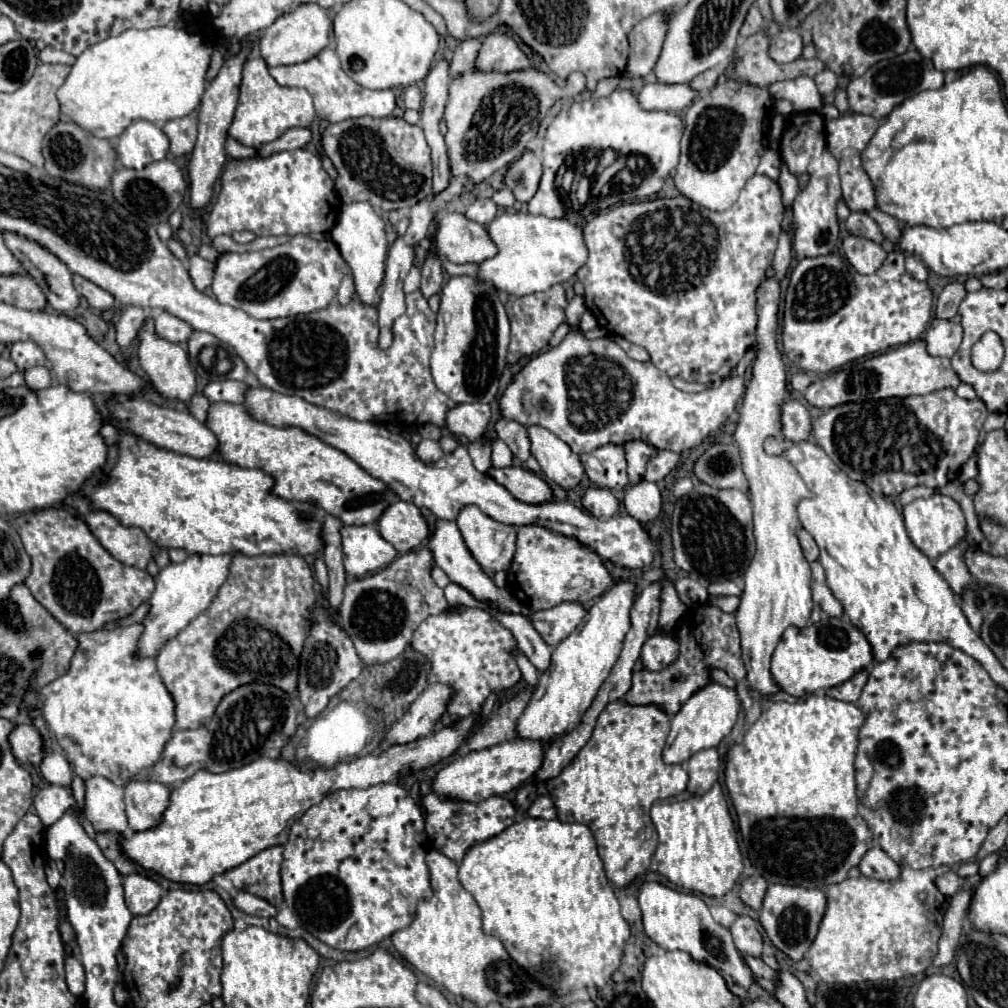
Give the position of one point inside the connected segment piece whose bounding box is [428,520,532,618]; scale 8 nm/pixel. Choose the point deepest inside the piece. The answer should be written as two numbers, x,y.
450,552

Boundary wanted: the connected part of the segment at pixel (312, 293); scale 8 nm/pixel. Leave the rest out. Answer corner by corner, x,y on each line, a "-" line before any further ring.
298,234
290,242
274,248
242,254
220,254
210,288
218,302
242,308
246,314
258,320
274,320
326,308
336,298
340,280
346,272
348,264
342,260
342,254
338,252
334,242
314,240
306,234

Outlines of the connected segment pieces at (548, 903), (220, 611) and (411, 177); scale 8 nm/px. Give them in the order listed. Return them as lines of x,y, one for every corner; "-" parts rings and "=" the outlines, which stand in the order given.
526,816
498,836
470,846
458,866
458,880
480,906
484,932
500,938
508,954
546,988
564,996
576,988
602,988
620,966
630,926
620,914
618,898
606,880
594,836
586,824
=
236,554
230,562
228,580
220,586
210,608
192,620
176,638
172,638
156,656
158,672
176,702
176,728
206,726
222,696
234,692
250,680
274,684
282,692
294,696
298,690
298,656
302,654
306,636
312,626
312,610
316,606
312,568
302,556
244,556
=
356,118
330,124
322,134
322,148
338,170
336,190
344,204
368,200
372,206
382,210
412,208
416,202
426,200
432,192
432,160
428,156
428,144
420,126
412,126
402,118

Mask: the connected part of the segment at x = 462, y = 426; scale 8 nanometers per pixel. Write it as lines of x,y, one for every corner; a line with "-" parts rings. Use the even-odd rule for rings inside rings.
458,404
448,412
446,426
452,434
464,436
468,442
480,440
488,432
492,410
488,404

